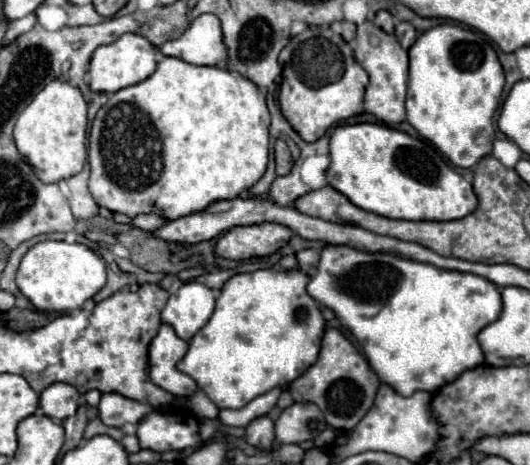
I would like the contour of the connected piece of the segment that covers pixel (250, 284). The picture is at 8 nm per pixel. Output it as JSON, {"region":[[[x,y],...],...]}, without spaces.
{"region":[[[261,269],[231,277],[217,297],[217,305],[209,323],[189,341],[189,351],[177,363],[177,369],[187,373],[219,409],[241,409],[273,387],[287,389],[293,379],[297,379],[307,367],[317,361],[321,337],[325,333],[325,321],[317,303],[299,303],[299,297],[305,295],[307,283],[309,277],[299,269]]]}

